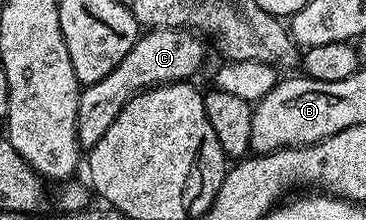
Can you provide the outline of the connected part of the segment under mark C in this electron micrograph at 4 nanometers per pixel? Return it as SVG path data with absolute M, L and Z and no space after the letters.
M156 27L140 34L138 41L121 57L117 69L101 81L88 83L80 93L77 103L76 135L80 148L89 149L105 137L109 125L117 121L117 113L125 109L125 105L149 87L160 87L162 83L181 83L190 80L191 75L199 71L207 51L203 48L204 40L196 32L190 29L178 27Z

